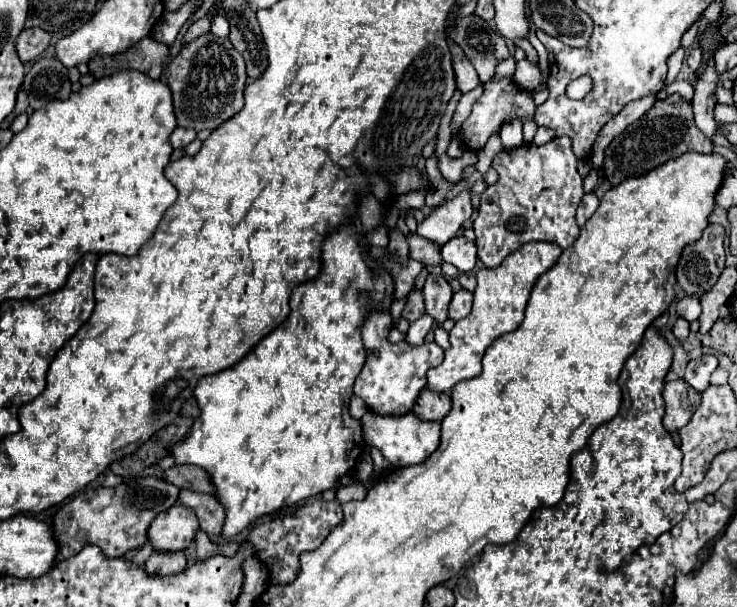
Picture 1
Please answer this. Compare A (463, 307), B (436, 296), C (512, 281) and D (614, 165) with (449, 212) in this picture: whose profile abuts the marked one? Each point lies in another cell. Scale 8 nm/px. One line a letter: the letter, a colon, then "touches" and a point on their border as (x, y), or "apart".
A: apart
B: apart
C: apart
D: apart

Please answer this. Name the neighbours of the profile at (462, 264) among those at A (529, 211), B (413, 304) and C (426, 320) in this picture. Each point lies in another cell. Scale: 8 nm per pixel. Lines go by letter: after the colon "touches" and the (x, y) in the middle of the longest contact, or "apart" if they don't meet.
A: touches (477, 249)
B: apart
C: apart

